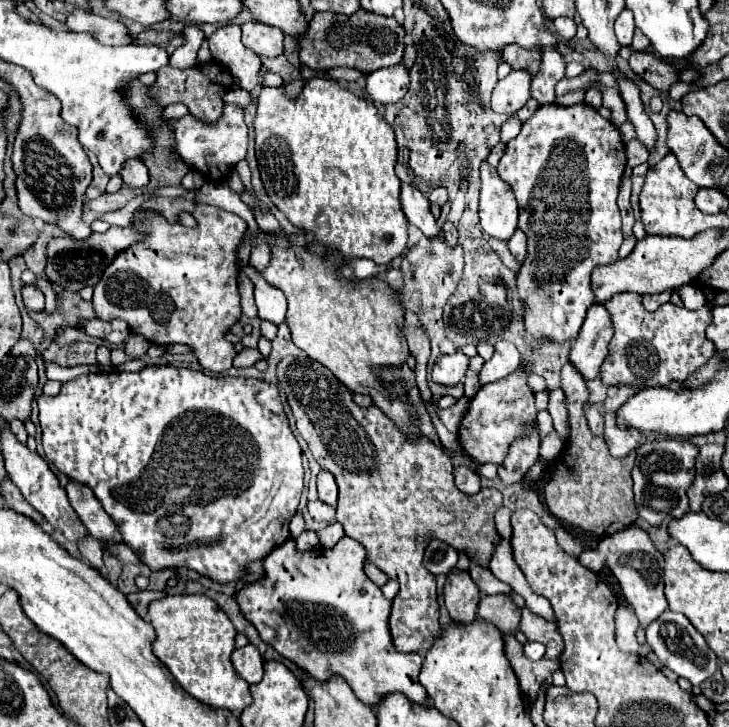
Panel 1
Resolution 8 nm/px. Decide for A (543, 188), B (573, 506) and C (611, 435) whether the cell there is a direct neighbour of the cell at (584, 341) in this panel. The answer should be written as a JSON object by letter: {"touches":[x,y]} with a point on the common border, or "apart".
{"A":{"touches":[583,322]},"B":{"touches":[577,371]},"C":"apart"}

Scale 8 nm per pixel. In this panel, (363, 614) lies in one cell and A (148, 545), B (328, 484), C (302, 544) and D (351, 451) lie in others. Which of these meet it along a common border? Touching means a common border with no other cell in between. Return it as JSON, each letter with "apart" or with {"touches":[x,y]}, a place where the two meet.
{"A":{"touches":[276,547]},"B":"apart","C":{"touches":[301,551]},"D":{"touches":[392,639]}}

